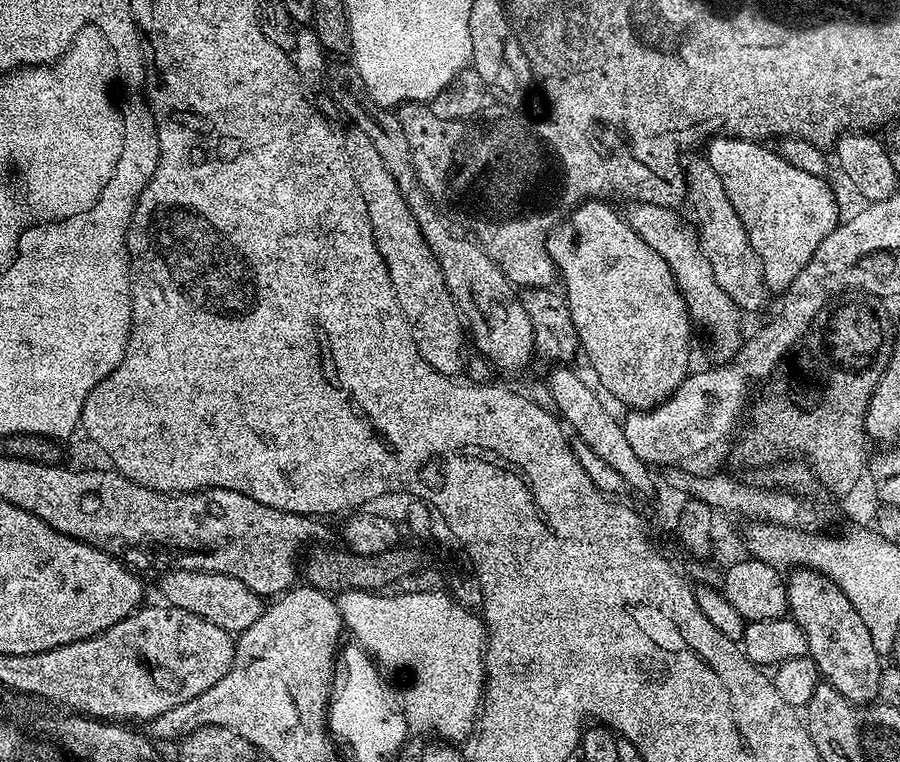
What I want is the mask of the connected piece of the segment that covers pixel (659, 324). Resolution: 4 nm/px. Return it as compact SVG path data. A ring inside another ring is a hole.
M600 198L585 200L572 212L569 212L557 224L556 229L548 234L548 253L556 264L556 271L562 284L564 280L565 289L563 288L563 291L566 293L568 313L572 315L572 321L576 327L576 339L582 352L588 355L589 366L596 371L596 376L600 379L601 385L599 384L599 387L605 393L608 391L614 399L621 400L626 406L625 409L647 410L656 408L663 400L669 400L674 394L674 390L678 390L680 383L690 375L690 367L688 368L688 343L692 340L694 324L689 317L688 307L682 298L680 289L676 286L676 279L672 277L672 271L666 262L666 258L662 258L662 254L658 254L658 250L646 246L644 239L629 226L627 219L621 213L619 216L610 205L604 203L608 202Z

